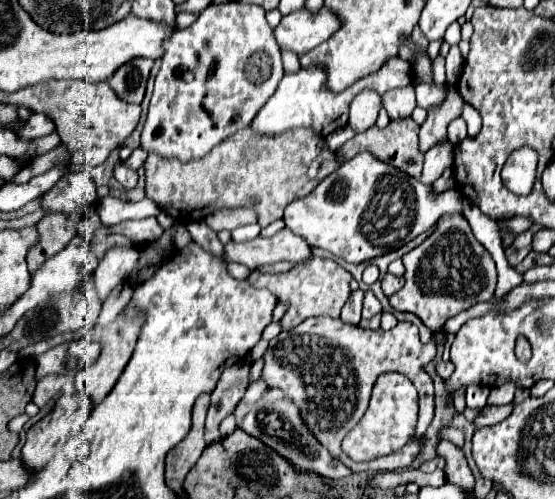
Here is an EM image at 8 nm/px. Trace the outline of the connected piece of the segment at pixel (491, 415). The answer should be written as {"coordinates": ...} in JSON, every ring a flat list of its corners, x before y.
{"coordinates":[[508,404,508,406,484,406,480,410,480,414,474,418,474,426,476,428,482,428,482,426,498,424,504,418,508,418,508,414,512,412,512,408,514,408,512,404]]}

